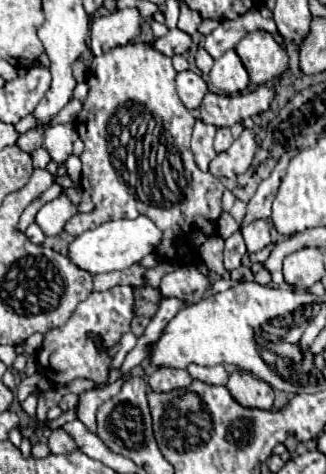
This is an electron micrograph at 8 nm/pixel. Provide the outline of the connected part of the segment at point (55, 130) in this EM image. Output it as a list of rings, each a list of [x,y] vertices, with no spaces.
[[[56,124],[46,130],[44,148],[58,164],[64,164],[66,158],[72,154],[72,142],[78,138],[74,124]]]

